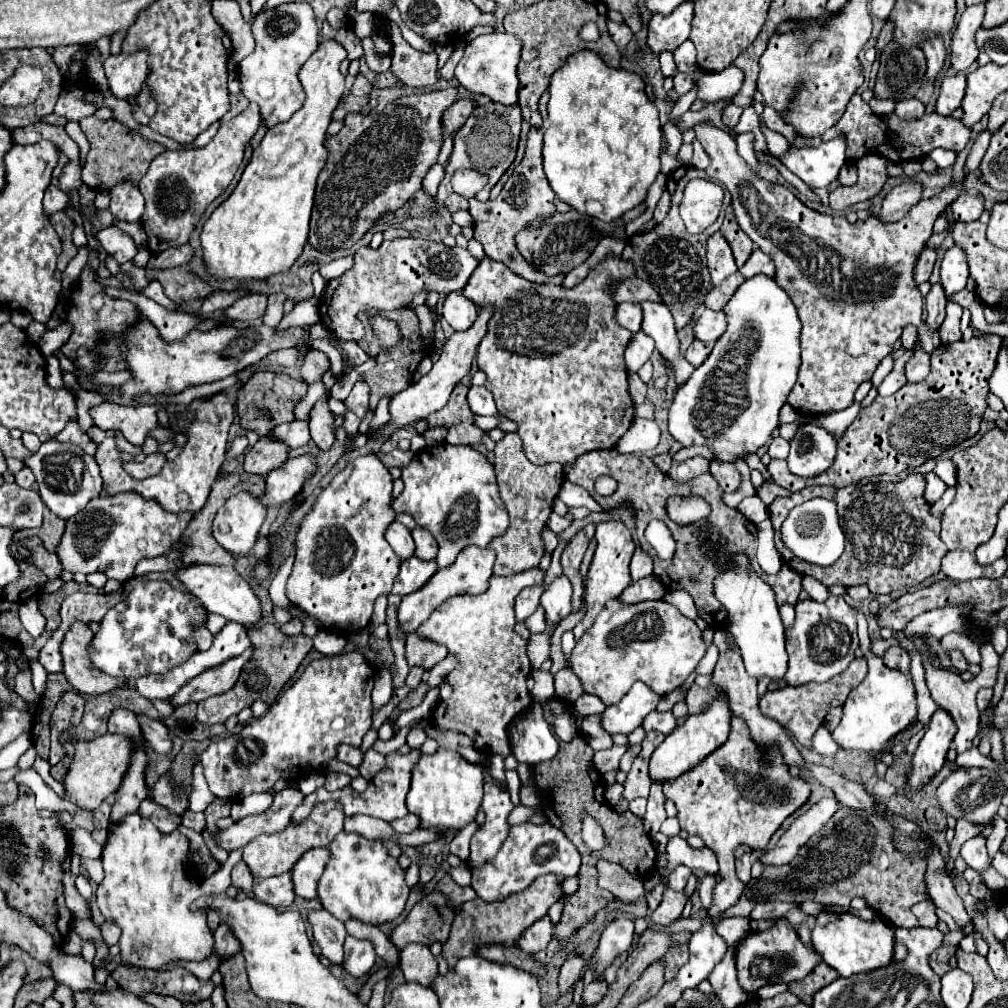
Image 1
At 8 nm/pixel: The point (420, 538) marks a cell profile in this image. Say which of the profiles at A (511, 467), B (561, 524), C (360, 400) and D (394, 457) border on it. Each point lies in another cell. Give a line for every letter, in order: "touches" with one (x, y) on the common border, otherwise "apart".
A: apart
B: apart
C: apart
D: apart

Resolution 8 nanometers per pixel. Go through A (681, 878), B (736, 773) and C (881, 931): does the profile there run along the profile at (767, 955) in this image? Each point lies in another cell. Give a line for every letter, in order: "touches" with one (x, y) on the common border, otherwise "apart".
A: apart
B: touches (741, 938)
C: touches (818, 952)

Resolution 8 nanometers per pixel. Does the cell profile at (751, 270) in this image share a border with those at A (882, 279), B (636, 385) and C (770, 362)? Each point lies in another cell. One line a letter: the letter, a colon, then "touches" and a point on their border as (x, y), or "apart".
A: touches (769, 257)
B: apart
C: touches (759, 274)

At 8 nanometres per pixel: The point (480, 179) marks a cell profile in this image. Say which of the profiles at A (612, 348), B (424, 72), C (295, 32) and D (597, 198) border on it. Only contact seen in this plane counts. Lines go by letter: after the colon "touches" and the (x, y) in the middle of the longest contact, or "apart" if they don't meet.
A: touches (520, 274)
B: apart
C: apart
D: touches (542, 165)

